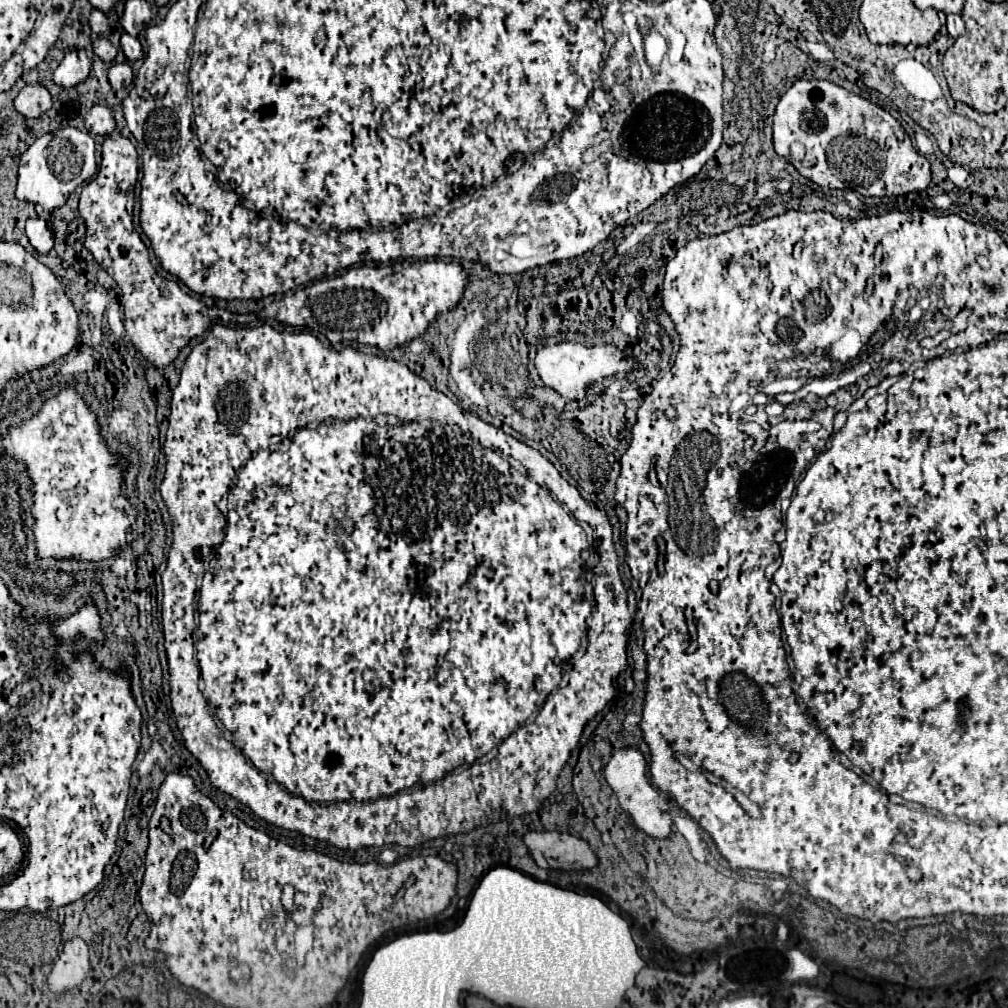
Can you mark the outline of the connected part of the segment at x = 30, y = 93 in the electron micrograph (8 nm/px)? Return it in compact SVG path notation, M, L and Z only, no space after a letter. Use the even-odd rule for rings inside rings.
M27 84L15 98L15 110L25 118L39 118L51 108L51 94L41 84Z

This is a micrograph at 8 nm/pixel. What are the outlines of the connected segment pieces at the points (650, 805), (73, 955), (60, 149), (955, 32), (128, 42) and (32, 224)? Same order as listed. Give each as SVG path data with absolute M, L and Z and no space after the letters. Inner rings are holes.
M619 748L613 752L611 760L603 768L605 780L611 786L611 790L617 794L617 800L625 812L631 814L637 828L641 828L645 834L653 838L667 838L671 832L671 814L669 814L669 802L665 796L661 796L655 786L647 778L647 762L643 754L637 748Z
M73 938L63 946L61 958L55 962L47 984L53 992L63 992L79 986L90 969L89 950L81 938Z
M65 126L51 134L37 138L19 160L19 182L15 196L33 204L41 204L45 210L61 208L69 194L91 178L97 170L95 142L87 132Z
M947 14L947 30L953 38L961 36L965 32L965 24L963 24L963 18L959 14Z
M123 32L123 36L121 36L121 48L123 48L123 52L125 52L125 56L127 56L129 62L143 58L141 42L137 38L133 38L133 36L129 36L127 32Z
M29 218L25 232L27 232L31 246L39 254L47 254L53 248L53 232L43 218Z

